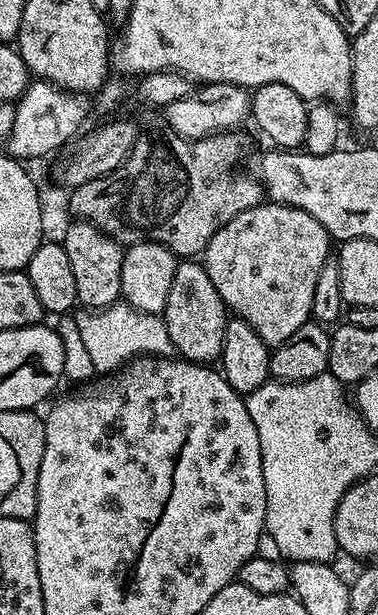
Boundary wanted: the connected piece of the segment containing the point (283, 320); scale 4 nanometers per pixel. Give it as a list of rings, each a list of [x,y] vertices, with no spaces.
[[[262,202],[251,210],[243,210],[243,214],[235,214],[231,222],[227,222],[207,242],[203,253],[203,263],[207,278],[211,278],[215,290],[219,290],[219,298],[223,298],[226,309],[234,317],[246,320],[268,344],[270,349],[278,348],[299,326],[310,323],[313,311],[311,298],[315,298],[315,282],[319,282],[319,270],[331,258],[329,252],[331,237],[307,210],[299,210],[290,204],[274,204]]]

